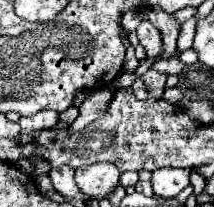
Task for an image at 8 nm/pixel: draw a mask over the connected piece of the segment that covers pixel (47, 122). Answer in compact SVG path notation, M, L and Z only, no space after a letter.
M41 110L41 112L37 112L35 116L19 118L19 124L21 124L21 132L23 132L23 134L29 134L29 132L33 132L33 130L51 128L57 120L59 120L59 114L57 114L57 112L53 112L53 110Z

